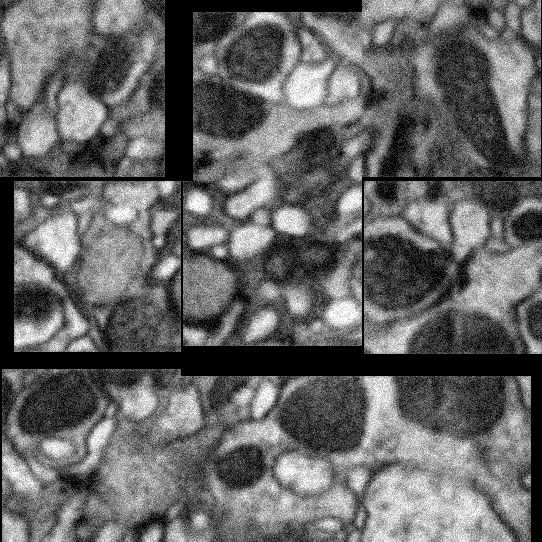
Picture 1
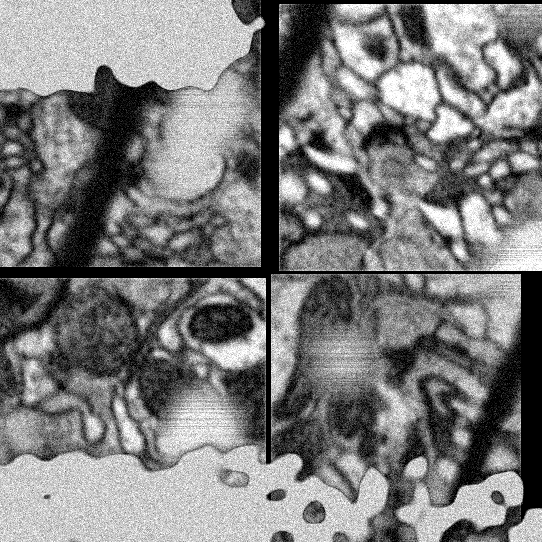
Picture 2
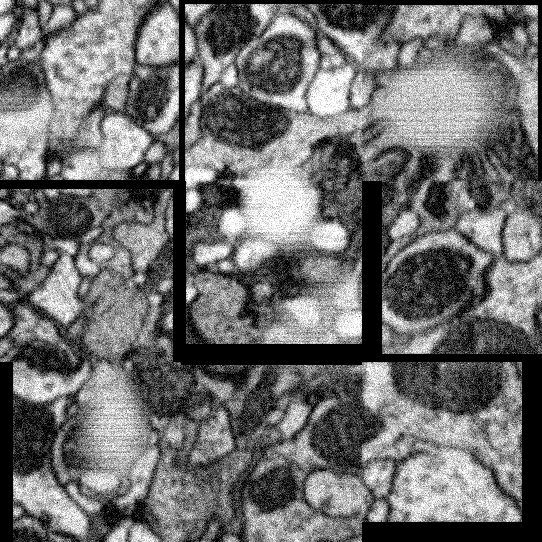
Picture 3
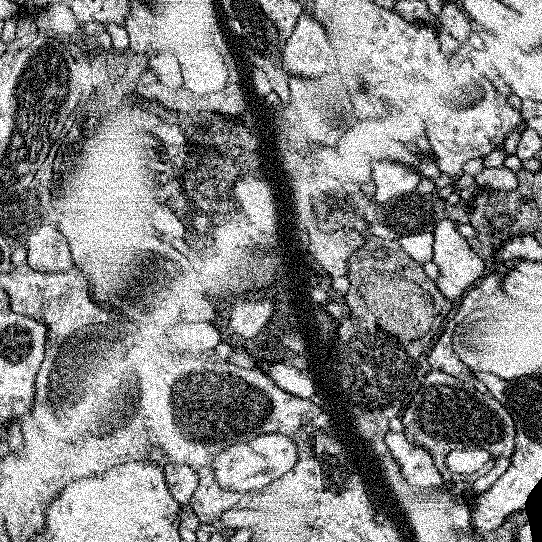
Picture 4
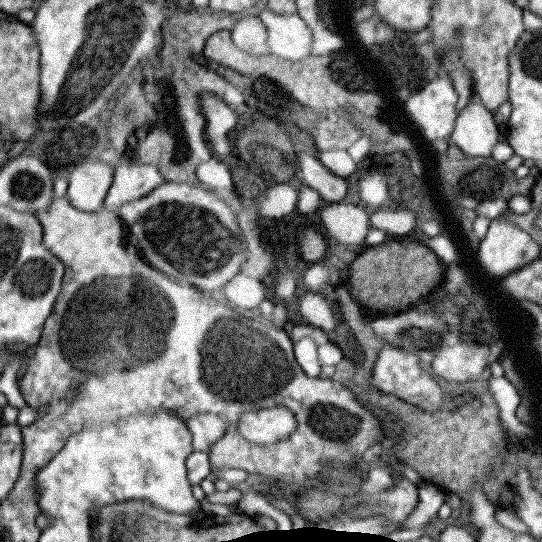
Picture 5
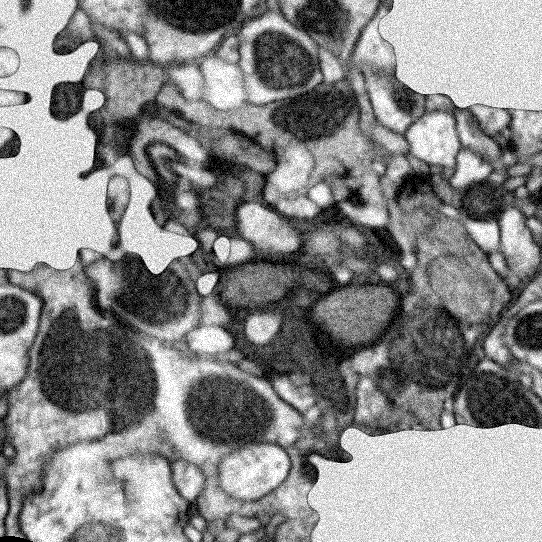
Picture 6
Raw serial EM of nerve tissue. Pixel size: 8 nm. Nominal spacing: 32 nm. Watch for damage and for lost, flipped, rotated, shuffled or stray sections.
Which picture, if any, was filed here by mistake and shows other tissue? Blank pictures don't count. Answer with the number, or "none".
none

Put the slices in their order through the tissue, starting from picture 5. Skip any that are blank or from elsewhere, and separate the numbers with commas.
5, 1, 3, 4, 6, 2

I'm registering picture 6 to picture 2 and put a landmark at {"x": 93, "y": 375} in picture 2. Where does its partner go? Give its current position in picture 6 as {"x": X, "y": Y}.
{"x": 422, "y": 389}

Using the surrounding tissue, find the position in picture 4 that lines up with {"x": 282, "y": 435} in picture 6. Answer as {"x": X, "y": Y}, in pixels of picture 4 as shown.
{"x": 283, "y": 423}

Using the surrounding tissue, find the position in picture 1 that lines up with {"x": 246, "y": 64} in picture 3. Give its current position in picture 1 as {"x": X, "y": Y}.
{"x": 227, "y": 53}

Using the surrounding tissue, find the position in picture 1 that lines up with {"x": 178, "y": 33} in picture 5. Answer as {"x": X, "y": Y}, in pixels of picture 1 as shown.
{"x": 397, "y": 74}

